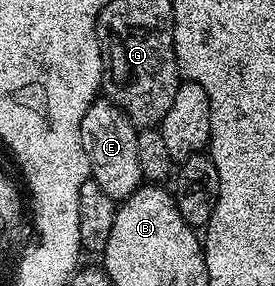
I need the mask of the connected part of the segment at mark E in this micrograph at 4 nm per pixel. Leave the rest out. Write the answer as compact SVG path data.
M95 99L89 106L89 110L85 110L85 118L81 118L81 146L87 151L87 157L89 158L89 166L91 167L90 179L95 180L97 186L101 186L101 190L105 190L105 194L109 194L109 198L116 202L127 200L129 194L133 194L141 187L135 180L138 137L139 132L135 125L131 123L131 119L109 99Z

